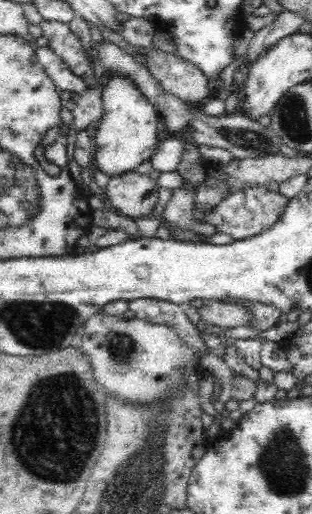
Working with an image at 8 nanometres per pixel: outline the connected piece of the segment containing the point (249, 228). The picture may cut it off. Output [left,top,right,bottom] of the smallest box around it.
[196,186,289,241]

